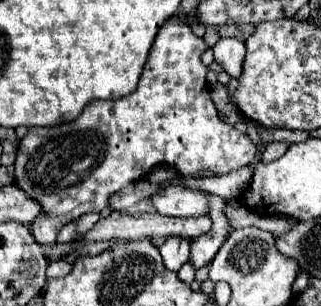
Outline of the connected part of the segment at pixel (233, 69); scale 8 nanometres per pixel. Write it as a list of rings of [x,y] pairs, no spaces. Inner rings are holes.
[[[219,39],[213,47],[215,61],[223,67],[223,71],[229,73],[229,77],[239,79],[241,77],[241,65],[245,57],[245,45],[239,39]]]

